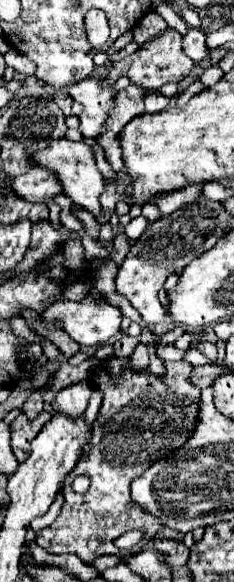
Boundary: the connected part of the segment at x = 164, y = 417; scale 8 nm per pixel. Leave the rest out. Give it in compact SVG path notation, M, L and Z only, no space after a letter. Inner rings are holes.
M108 357L100 361L94 371L90 371L90 383L100 385L104 393L104 405L94 421L92 439L86 445L78 467L66 475L64 483L64 505L56 521L36 535L36 543L48 553L74 553L86 565L90 565L98 555L120 555L130 557L144 549L148 541L162 529L162 523L154 515L146 515L142 507L132 501L130 483L166 455L174 453L190 435L198 423L198 397L200 387L196 387L190 377L194 367L188 361L166 361L166 373L156 377L150 367L134 369L130 357ZM88 473L92 479L90 489L80 495L74 493L70 483L74 475ZM132 529L144 529L144 537L132 549L118 549L114 539Z

